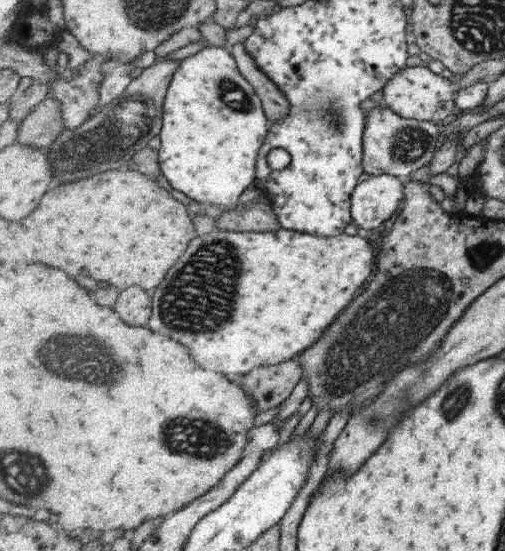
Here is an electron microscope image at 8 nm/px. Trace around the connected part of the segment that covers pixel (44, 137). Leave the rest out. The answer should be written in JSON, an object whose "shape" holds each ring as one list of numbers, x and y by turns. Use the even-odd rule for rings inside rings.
{"shape":[[50,96,36,105,22,120,16,140,39,148,50,148,64,130,62,102]]}

